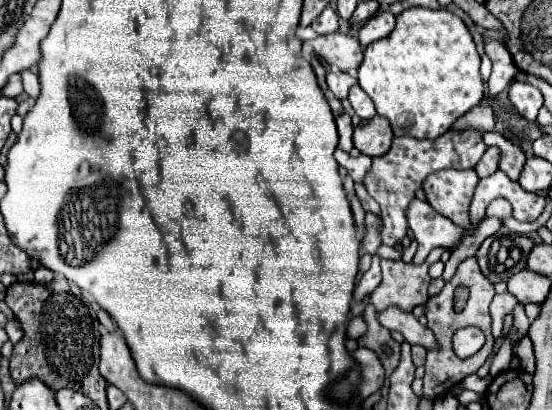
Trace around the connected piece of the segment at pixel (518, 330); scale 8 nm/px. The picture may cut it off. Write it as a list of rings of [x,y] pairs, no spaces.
[[[517,304],[515,306],[515,310],[513,310],[513,334],[509,334],[509,340],[511,340],[511,344],[515,346],[525,334],[527,334],[527,330],[529,330],[529,318],[525,316],[525,308],[523,308],[523,304]]]

